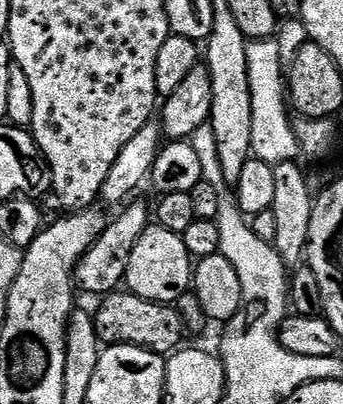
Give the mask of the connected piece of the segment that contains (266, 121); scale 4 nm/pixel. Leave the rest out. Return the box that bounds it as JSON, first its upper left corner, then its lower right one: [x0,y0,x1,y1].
[246,39,302,167]

